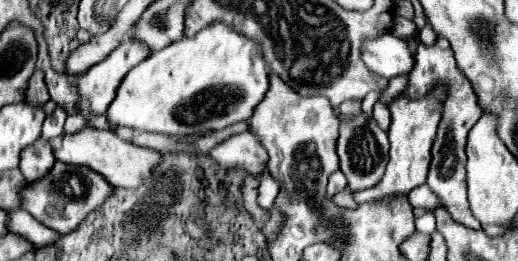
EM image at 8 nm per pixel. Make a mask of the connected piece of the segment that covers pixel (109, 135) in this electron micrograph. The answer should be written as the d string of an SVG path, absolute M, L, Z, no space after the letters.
M84 128L76 134L64 134L62 146L54 150L54 158L70 166L88 166L100 176L106 176L106 182L110 186L122 186L122 188L138 188L144 182L144 178L150 176L152 168L160 162L160 156L156 150L134 146L118 138L116 132L108 128L102 128L102 130Z

